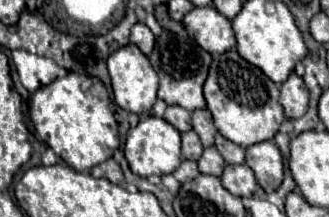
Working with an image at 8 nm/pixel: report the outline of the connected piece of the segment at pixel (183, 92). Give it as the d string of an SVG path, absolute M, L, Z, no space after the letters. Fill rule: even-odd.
M165 30L161 34L161 38L157 40L157 44L149 56L149 62L159 76L159 98L161 100L165 100L167 104L177 104L189 112L193 112L197 108L205 108L203 82L207 78L211 54L205 52L197 42L193 42L185 30L181 34Z

